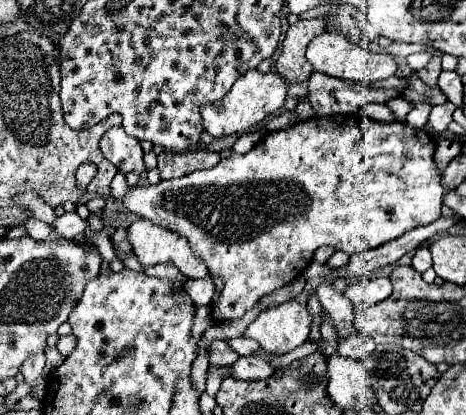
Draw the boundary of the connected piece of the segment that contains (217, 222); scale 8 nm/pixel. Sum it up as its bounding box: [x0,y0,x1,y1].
[122,115,442,323]

